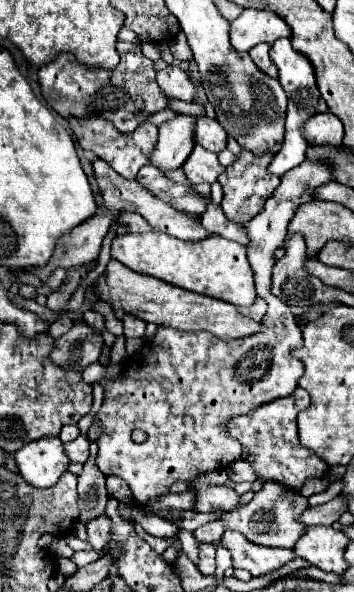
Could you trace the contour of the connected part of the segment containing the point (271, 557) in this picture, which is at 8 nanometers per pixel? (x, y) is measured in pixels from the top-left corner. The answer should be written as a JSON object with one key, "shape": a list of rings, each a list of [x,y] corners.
{"shape":[[[225,530],[225,534],[221,536],[221,544],[231,552],[233,566],[249,570],[251,576],[263,576],[267,572],[273,572],[293,558],[293,550],[253,544],[237,530]]]}

